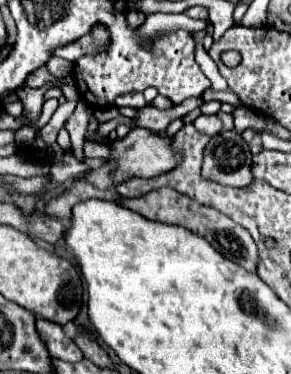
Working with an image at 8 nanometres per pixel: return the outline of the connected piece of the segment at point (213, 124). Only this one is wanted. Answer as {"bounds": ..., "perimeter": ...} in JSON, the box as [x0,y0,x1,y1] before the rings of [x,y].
{"bounds":[193,115,223,135],"perimeter":[[[201,115],[193,125],[197,129],[201,129],[203,133],[207,133],[207,135],[215,135],[215,133],[221,133],[223,131],[223,123],[221,123],[221,119],[217,115],[213,115],[213,117]]]}

